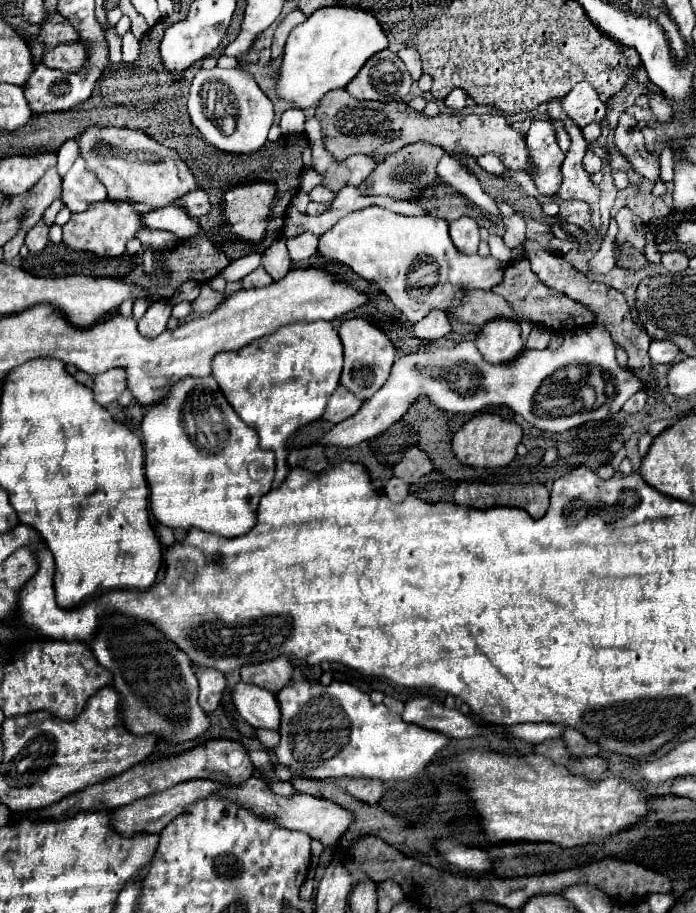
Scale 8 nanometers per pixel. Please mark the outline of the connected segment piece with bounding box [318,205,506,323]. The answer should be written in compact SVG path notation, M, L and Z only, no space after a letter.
M366 207L348 213L342 217L334 227L330 227L324 235L320 235L318 251L326 259L346 263L354 273L362 275L364 279L376 281L378 287L390 297L390 301L410 319L412 323L420 321L428 311L442 309L446 311L452 305L454 293L462 287L466 289L492 289L500 283L506 263L494 257L480 257L480 255L462 255L452 245L448 235L448 223L438 217L406 217L392 213L382 207Z

